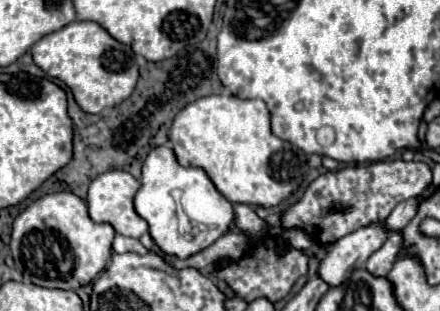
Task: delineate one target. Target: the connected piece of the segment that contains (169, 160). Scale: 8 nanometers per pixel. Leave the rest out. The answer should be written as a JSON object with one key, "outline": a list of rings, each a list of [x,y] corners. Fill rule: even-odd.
{"outline":[[[159,145],[155,147],[145,163],[143,163],[143,177],[141,177],[141,189],[139,193],[135,195],[135,211],[149,223],[149,233],[153,237],[153,241],[161,247],[163,253],[169,253],[169,255],[177,255],[181,259],[209,247],[213,241],[217,241],[223,233],[227,233],[229,225],[233,223],[233,205],[217,191],[217,227],[211,227],[207,231],[201,231],[197,237],[193,237],[193,241],[187,241],[183,239],[183,235],[179,231],[173,231],[169,229],[169,193],[175,189],[173,181],[181,181],[181,185],[185,185],[185,181],[205,181],[209,183],[211,179],[207,177],[207,173],[199,167],[181,167],[177,163],[177,157],[173,153],[171,147],[167,145]],[[171,243],[179,243],[179,245],[171,245]]]}

